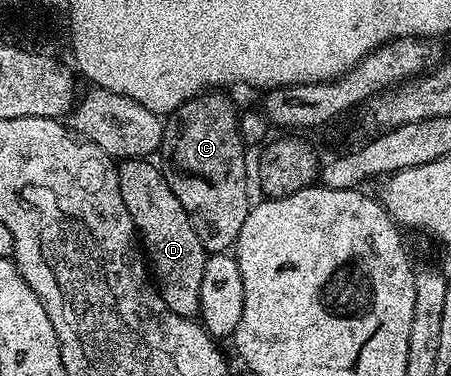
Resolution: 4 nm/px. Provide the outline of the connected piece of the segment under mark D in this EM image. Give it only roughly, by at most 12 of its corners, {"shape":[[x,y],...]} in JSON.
{"shape":[[156,163],[117,164],[167,310],[196,317],[207,253]]}

